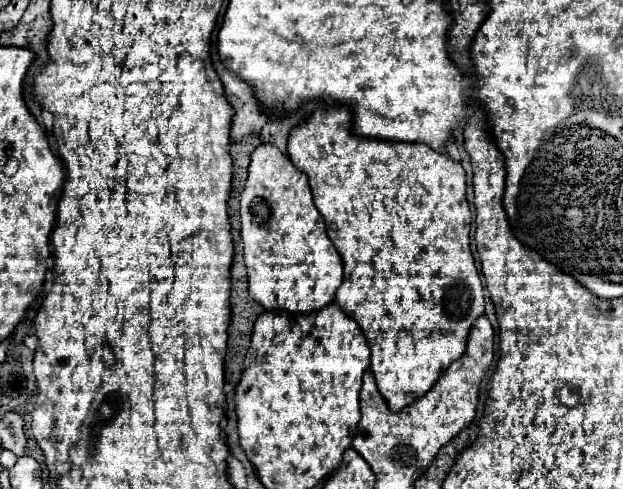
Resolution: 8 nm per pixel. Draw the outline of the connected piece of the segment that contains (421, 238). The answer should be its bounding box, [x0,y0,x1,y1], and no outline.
[288,106,484,412]

